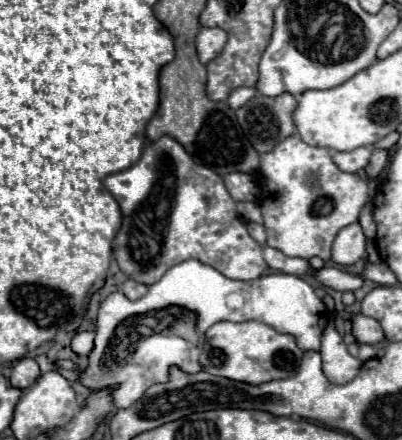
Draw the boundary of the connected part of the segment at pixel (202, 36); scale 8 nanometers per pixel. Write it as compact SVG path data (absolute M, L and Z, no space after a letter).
M203 27L195 39L199 61L209 63L213 57L217 57L217 53L221 53L221 49L225 47L225 41L227 41L227 33L223 29Z

